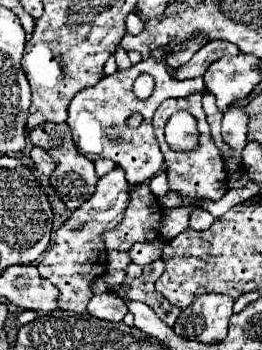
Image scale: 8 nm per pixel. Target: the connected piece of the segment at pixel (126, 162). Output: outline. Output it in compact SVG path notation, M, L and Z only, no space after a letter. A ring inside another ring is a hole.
M150 57L150 59L140 61L138 65L132 65L130 69L118 69L112 75L104 75L100 79L100 83L96 83L94 87L86 87L86 89L78 91L78 95L74 95L74 99L68 107L66 123L72 129L72 137L74 137L74 143L80 153L84 153L88 159L98 159L98 157L112 159L116 165L120 165L126 171L126 179L130 185L140 185L140 183L146 183L148 179L152 179L164 163L164 155L162 155L160 145L152 131L152 113L168 97L186 97L190 93L204 91L204 89L206 87L204 87L202 77L184 79L184 81L174 79L174 75L168 71L168 67L162 59ZM142 73L156 77L154 93L146 101L138 101L136 95L132 93L132 83ZM132 113L140 113L144 117L144 121L138 129L130 129L126 125L126 119Z

